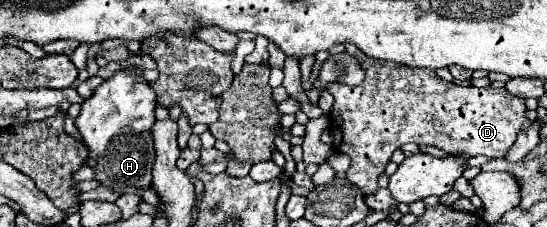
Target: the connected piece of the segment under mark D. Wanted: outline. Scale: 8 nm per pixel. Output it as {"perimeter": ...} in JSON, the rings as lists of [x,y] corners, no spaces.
{"perimeter":[[[345,45],[345,51],[363,67],[365,81],[355,87],[341,83],[327,85],[327,91],[335,99],[331,109],[331,133],[335,135],[333,149],[351,159],[345,173],[347,181],[357,185],[363,195],[373,195],[379,189],[379,175],[391,161],[393,151],[405,143],[431,145],[447,153],[463,153],[469,157],[505,157],[517,135],[531,127],[525,115],[525,99],[511,95],[505,87],[461,87],[443,81],[429,69],[409,69],[405,65],[373,61],[373,57],[365,57],[355,45]]]}

